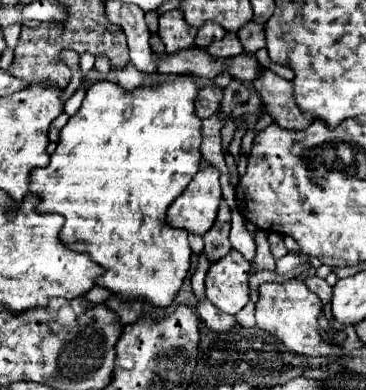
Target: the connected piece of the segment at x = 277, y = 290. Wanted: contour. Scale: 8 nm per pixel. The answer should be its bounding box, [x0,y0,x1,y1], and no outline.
[256,279,342,357]

